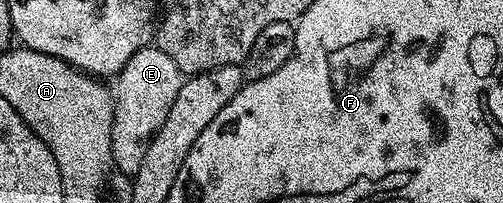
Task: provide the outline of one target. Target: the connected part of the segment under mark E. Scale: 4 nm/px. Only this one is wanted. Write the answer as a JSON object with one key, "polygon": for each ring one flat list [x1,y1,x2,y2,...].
{"polygon":[[156,45,135,53,116,76,116,85,113,85,112,157,114,168,126,177,135,176,139,171,147,147,167,119,182,82,183,76,175,61]]}

